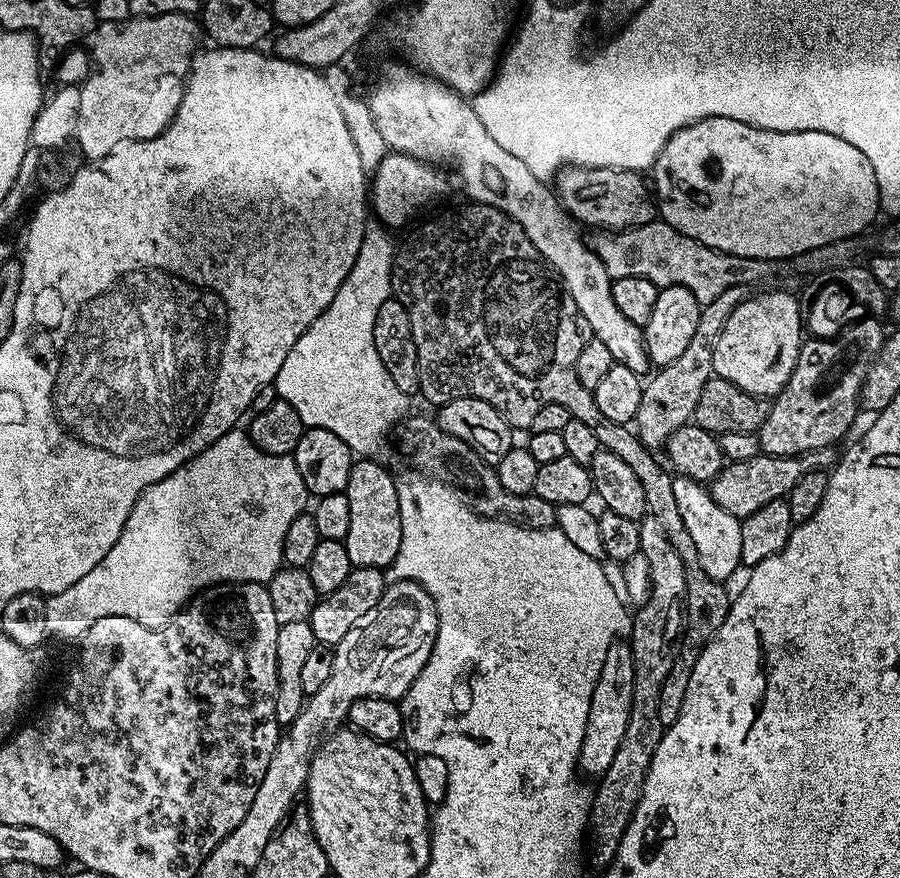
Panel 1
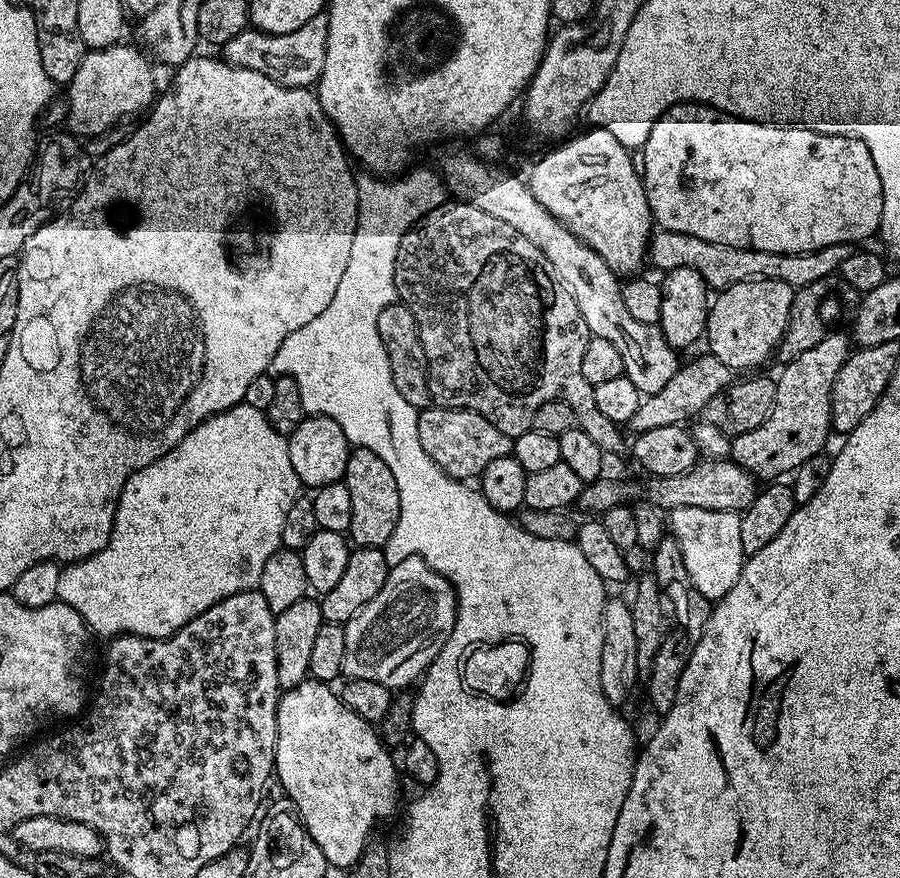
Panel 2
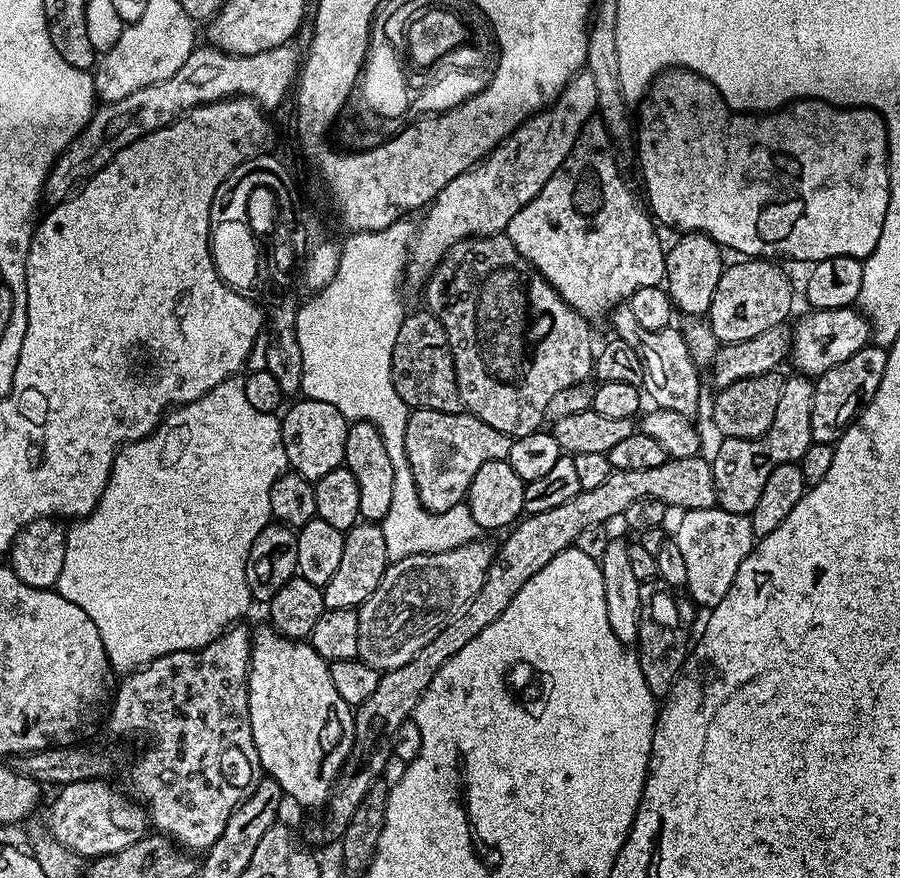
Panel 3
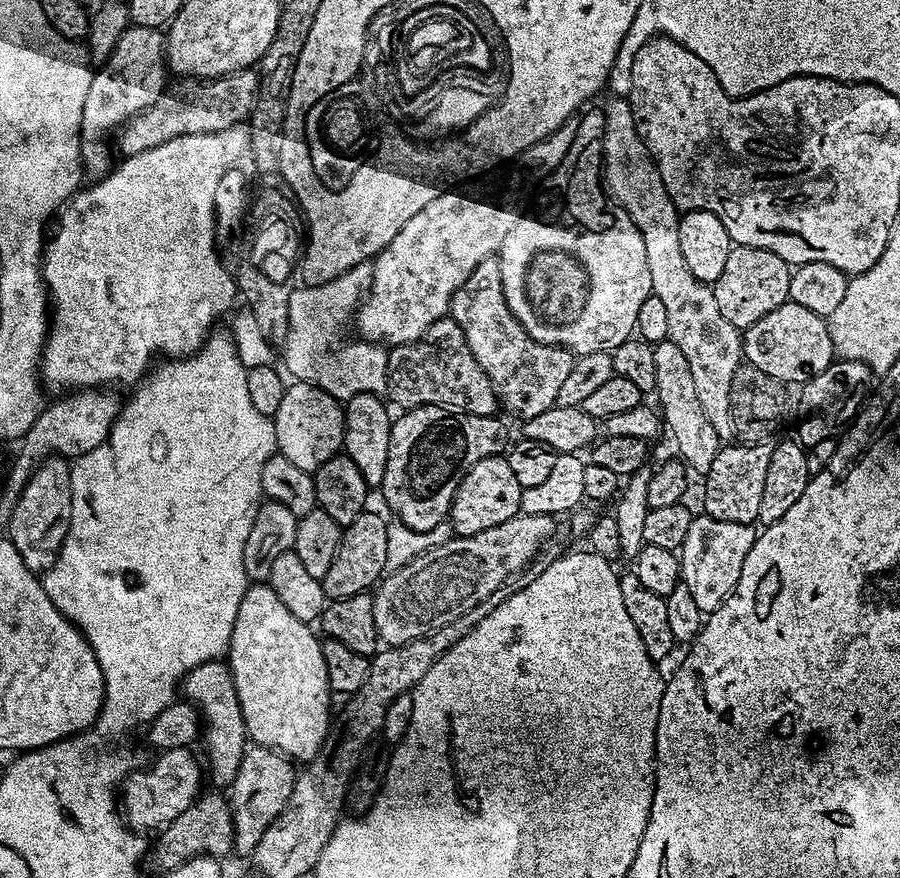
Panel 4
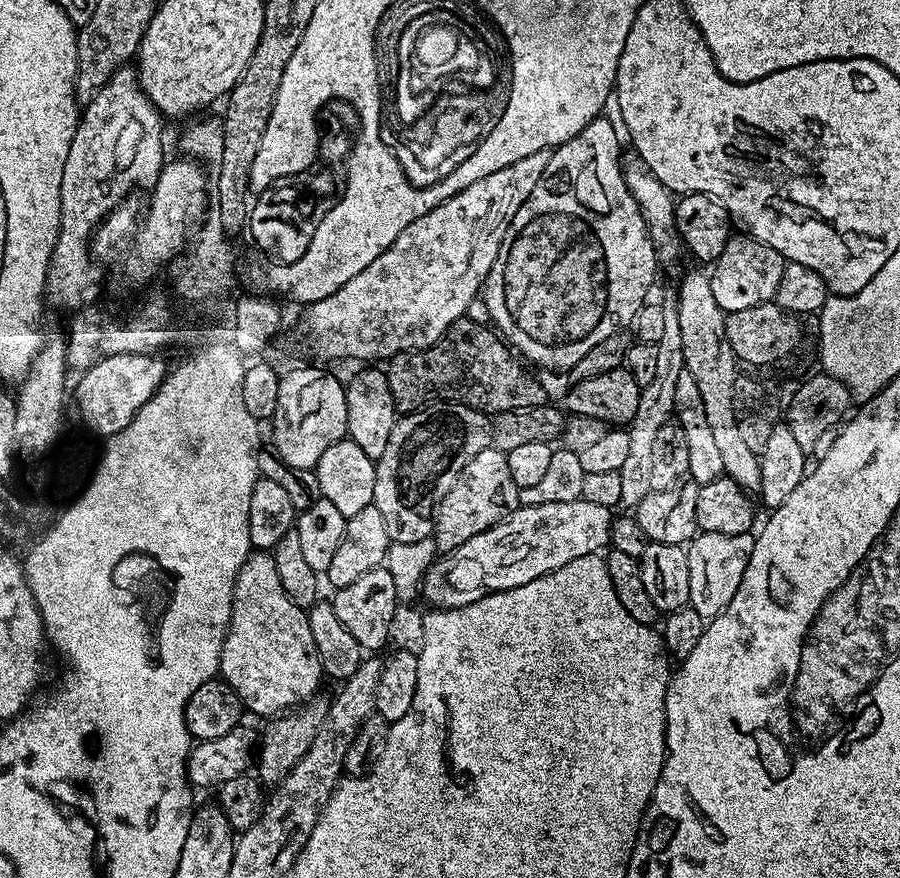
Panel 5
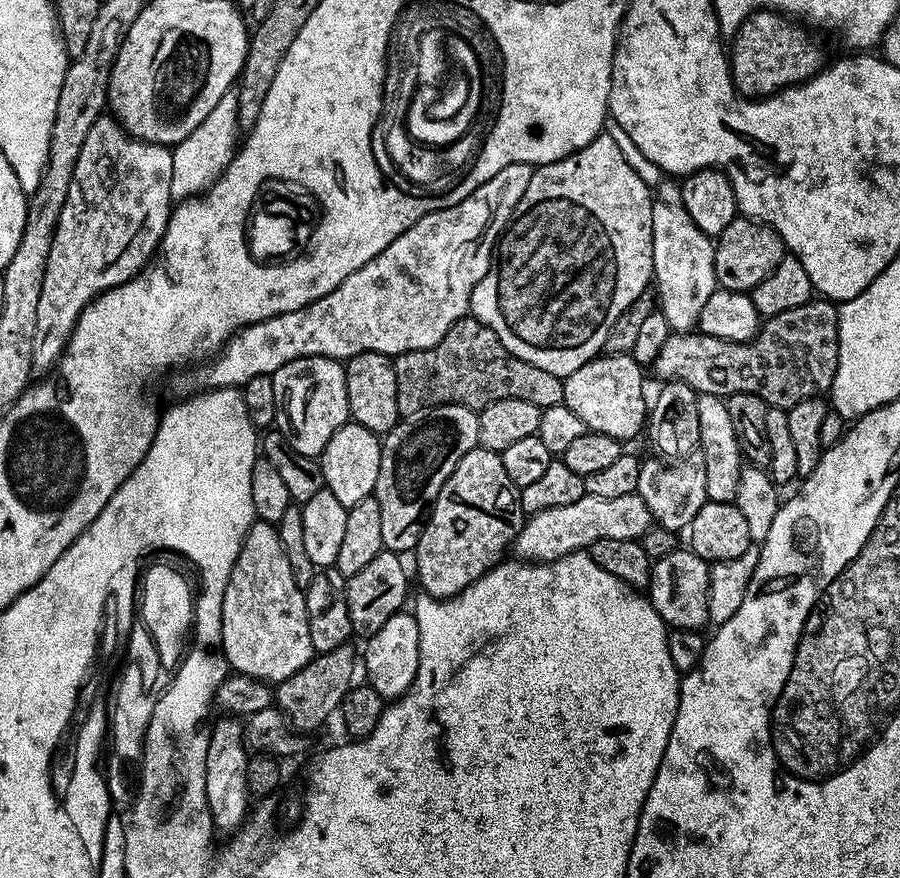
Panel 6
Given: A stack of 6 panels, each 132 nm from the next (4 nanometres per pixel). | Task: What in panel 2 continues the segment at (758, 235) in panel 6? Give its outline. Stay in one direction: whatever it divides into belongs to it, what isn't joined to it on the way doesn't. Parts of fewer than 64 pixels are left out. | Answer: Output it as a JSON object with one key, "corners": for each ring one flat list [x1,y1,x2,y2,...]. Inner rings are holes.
{"corners":[[743,280,711,301,706,329,707,351,734,370,756,368,777,351,790,318,794,290,781,280]]}

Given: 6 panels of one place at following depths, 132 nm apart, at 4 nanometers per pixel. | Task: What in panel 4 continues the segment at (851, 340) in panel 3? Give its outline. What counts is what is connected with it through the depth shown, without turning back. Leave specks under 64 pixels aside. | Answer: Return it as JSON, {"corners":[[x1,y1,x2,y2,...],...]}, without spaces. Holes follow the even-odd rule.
{"corners":[[791,302,778,306,766,318,758,318,754,326,743,329,742,356,747,363,758,366,762,374,770,374,770,378,785,386,803,386,810,378,822,374,834,359,828,321]]}

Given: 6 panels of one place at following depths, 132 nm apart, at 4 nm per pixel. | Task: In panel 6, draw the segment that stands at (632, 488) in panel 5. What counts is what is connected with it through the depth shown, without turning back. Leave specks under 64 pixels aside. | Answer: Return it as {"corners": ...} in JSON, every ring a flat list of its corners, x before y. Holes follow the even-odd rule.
{"corners":[[664,178,660,185,655,185,652,201,652,275,658,310,666,318,672,332,691,332,699,325,702,306,706,306,710,294,714,294,718,287,714,270,715,253,716,246,713,237,702,234,702,230,694,226,694,218,686,214,680,184,675,179]]}

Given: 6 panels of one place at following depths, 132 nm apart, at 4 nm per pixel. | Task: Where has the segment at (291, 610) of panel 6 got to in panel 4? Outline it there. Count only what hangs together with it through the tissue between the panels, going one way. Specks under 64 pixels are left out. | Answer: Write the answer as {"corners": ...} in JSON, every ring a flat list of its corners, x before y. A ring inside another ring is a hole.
{"corners":[[266,582,253,583,242,594,242,602,238,606,238,618,234,618,234,634,228,643,226,653,226,663,228,669,232,671,234,678,234,690,238,694,238,702,242,706,242,718,244,725,248,731,252,744,261,744,263,748,272,748,276,752,283,752,285,756,296,762,307,762,313,760,320,753,320,747,324,744,324,737,328,735,334,723,334,708,332,712,333,693,328,687,328,679,326,678,326,658,322,658,321,637,309,625,304,624,298,618,294,618,294,614,290,614,290,610,286,610,286,606,282,606,282,602,278,602,278,594,274,594,274,590]]}

